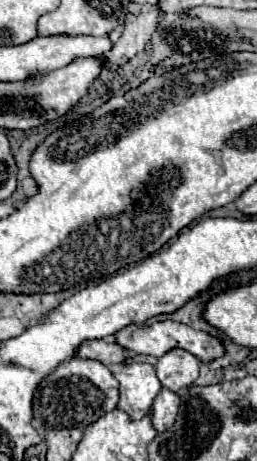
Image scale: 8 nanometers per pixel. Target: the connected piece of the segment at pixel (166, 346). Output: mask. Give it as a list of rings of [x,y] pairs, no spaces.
[[[164,320],[154,322],[154,324],[142,324],[142,326],[140,324],[130,324],[130,326],[122,328],[122,330],[118,330],[114,334],[114,340],[122,348],[126,348],[126,350],[130,350],[134,354],[150,354],[150,356],[156,356],[156,358],[164,356],[172,348],[184,348],[184,350],[192,352],[202,362],[208,362],[208,360],[218,358],[218,356],[224,354],[224,348],[222,348],[222,344],[220,344],[218,338],[214,338],[214,336],[210,336],[206,332],[194,330],[194,328],[190,328],[186,324],[178,324],[174,320]]]

